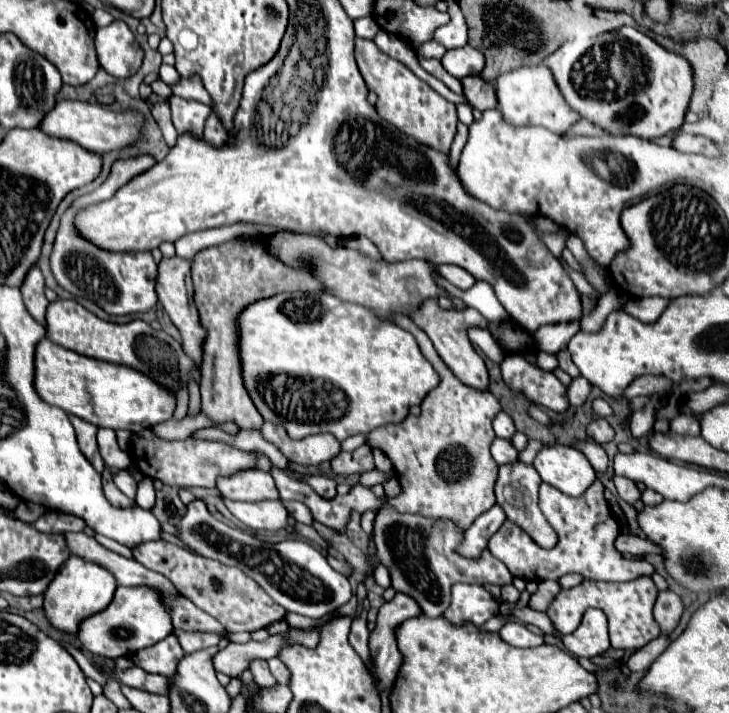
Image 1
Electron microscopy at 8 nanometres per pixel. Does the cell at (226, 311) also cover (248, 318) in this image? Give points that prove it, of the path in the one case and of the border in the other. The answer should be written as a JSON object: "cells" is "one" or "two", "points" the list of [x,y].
{"cells":"two","points":[[240,357],[238,354],[238,331],[236,330],[236,320],[239,313],[251,303],[259,301],[259,299],[274,297],[279,293]]}

